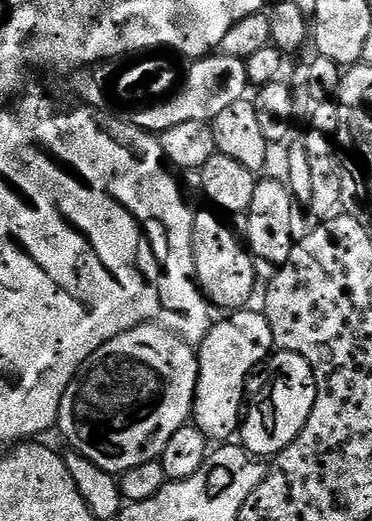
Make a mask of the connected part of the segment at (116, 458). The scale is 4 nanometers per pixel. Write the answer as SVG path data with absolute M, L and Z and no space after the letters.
M140 324L115 338L111 338L111 342L107 342L99 350L95 350L95 354L91 354L89 361L79 369L77 376L69 383L67 390L63 394L63 402L59 406L56 427L61 428L66 442L69 443L68 447L72 451L79 453L83 458L90 460L95 466L114 474L135 470L135 466L143 466L143 462L160 460L167 442L171 442L172 436L175 435L175 430L179 430L184 424L190 423L198 378L199 364L194 345L188 344L181 337L176 336L174 332L160 328L158 324Z

